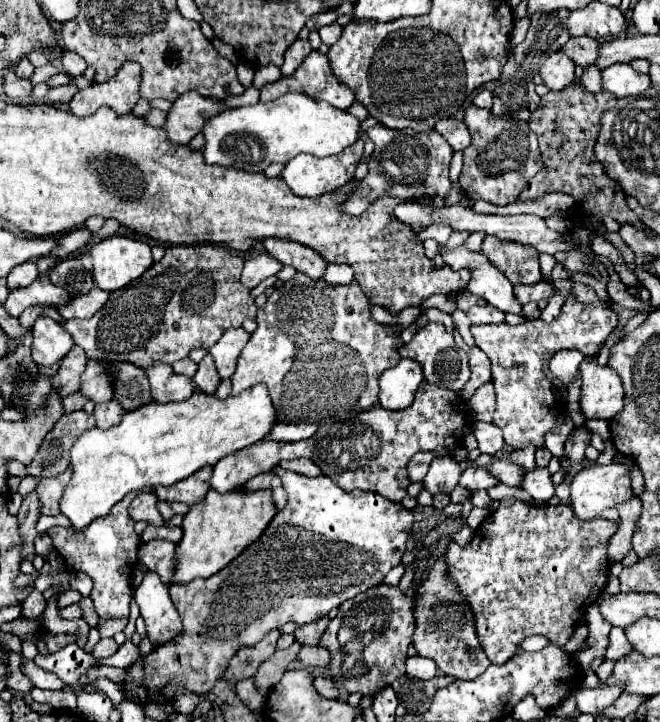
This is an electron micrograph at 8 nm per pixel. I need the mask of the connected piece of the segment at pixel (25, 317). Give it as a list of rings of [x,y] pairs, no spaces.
[[[31,307],[31,309],[23,311],[23,315],[19,317],[21,325],[23,325],[23,327],[27,327],[27,329],[31,329],[31,327],[33,327],[33,323],[35,323],[35,319],[41,315],[41,311],[43,311],[43,307]]]

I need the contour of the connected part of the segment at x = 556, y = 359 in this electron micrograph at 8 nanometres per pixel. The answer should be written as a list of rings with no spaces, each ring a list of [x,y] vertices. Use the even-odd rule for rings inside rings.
[[[557,351],[553,355],[553,359],[549,361],[549,369],[551,369],[553,377],[561,379],[567,385],[577,375],[579,363],[583,359],[585,359],[585,355],[581,351]]]

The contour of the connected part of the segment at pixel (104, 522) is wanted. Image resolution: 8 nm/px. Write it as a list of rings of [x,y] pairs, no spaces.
[[[131,491],[123,501],[119,501],[111,513],[103,519],[95,519],[95,523],[75,531],[73,527],[51,527],[47,533],[53,539],[53,547],[59,555],[63,555],[69,571],[83,571],[95,583],[90,597],[94,608],[101,619],[117,619],[129,617],[129,603],[133,595],[131,571],[137,565],[137,549],[139,537],[133,531],[133,521],[127,515],[127,507],[139,491]]]

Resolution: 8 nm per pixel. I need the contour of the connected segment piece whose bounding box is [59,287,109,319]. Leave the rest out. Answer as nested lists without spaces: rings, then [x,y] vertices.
[[[93,287],[87,295],[75,297],[75,299],[71,299],[69,305],[59,307],[59,313],[63,315],[63,319],[73,319],[73,317],[87,319],[87,317],[95,315],[105,305],[107,297],[109,297],[107,291],[103,291],[99,287]]]

